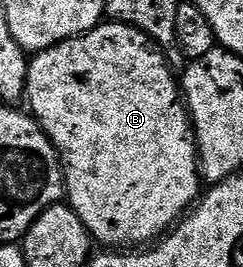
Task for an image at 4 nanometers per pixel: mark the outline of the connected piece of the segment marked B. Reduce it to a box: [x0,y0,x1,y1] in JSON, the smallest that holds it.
[25,20,203,248]

